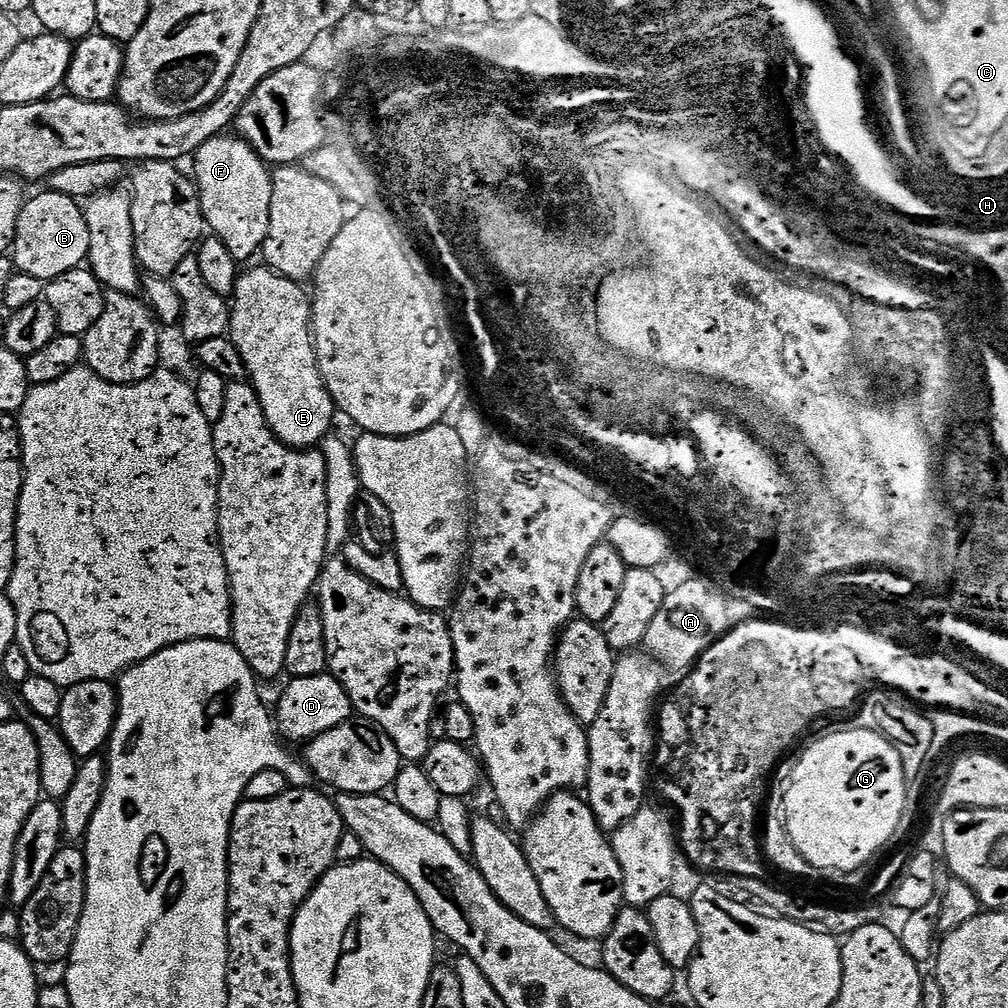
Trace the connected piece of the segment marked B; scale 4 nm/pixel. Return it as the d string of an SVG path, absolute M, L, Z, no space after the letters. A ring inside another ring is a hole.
M43 191L34 198L29 197L19 214L12 259L17 271L49 282L68 271L79 269L87 261L90 232L83 207L75 197Z

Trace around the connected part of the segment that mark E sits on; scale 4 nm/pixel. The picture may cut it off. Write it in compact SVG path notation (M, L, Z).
M259 266L253 272L248 270L241 271L240 277L236 280L236 290L230 297L230 319L228 321L228 330L230 333L231 342L241 355L247 372L247 379L252 385L252 389L258 394L260 405L264 411L266 422L270 426L270 430L283 444L289 448L299 448L301 450L312 450L317 447L322 439L333 431L332 419L338 416L338 409L335 402L332 401L332 396L328 393L328 387L324 384L324 379L320 373L320 367L316 361L316 346L312 342L312 306L310 296L307 291L303 292L301 285L295 280L288 280L284 276L280 276L277 272L273 272L267 266Z

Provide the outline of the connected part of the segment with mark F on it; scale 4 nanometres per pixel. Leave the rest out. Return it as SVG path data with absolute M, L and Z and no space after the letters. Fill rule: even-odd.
M225 134L206 142L196 152L194 183L200 193L200 205L205 225L234 254L238 262L245 262L264 247L270 230L270 198L272 172L254 149L239 135Z

